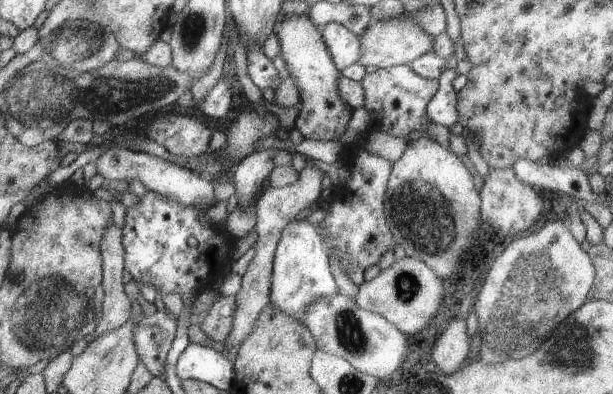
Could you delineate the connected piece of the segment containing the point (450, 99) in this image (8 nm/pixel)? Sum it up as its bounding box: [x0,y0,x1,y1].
[426,68,460,127]

